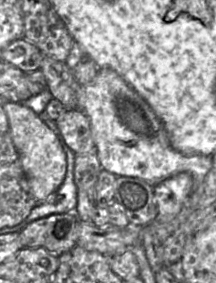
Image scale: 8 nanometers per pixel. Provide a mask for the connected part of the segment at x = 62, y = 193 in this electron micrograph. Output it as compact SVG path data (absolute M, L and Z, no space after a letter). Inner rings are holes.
M60 131L53 132L66 156L66 174L60 187L44 202L37 203L25 220L18 224L18 233L31 222L54 214L74 211L77 205L77 188L74 183L75 154L66 145ZM47 202L47 205L46 205Z

